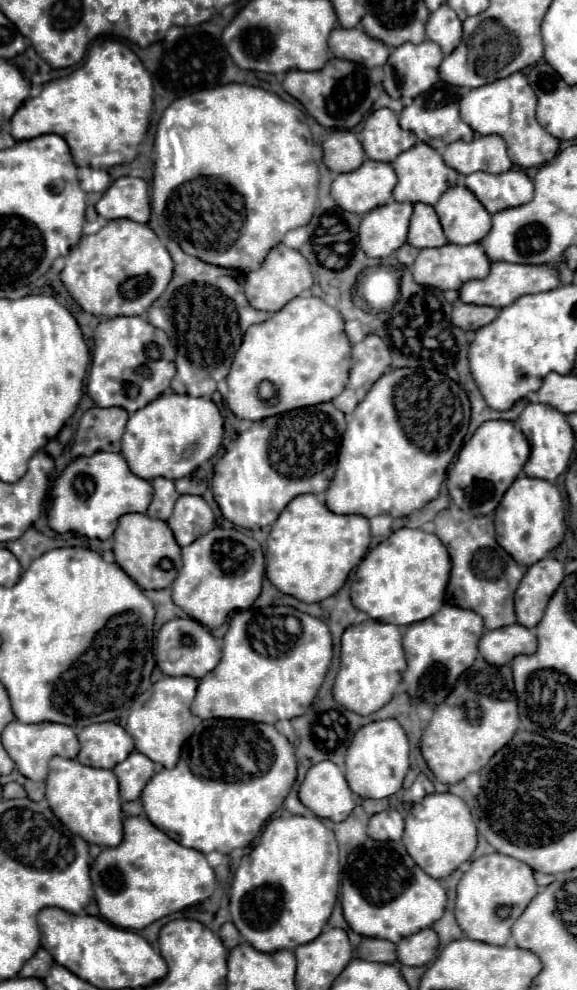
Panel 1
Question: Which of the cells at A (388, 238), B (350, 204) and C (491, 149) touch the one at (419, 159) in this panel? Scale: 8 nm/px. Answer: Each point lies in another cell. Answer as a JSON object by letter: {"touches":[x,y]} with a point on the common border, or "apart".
{"A":{"touches":[404,200]},"B":{"touches":[393,191]},"C":{"touches":[449,165]}}

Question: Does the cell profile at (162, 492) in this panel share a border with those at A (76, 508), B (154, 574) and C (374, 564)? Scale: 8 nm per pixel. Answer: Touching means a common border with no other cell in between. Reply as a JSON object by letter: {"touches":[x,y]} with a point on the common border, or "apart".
{"A":{"touches":[152,496]},"B":{"touches":[155,517]},"C":"apart"}

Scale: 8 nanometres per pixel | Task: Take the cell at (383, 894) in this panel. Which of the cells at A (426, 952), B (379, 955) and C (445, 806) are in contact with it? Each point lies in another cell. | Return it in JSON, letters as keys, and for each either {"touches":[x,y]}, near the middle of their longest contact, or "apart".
{"A":{"touches":[414,933]},"B":{"touches":[380,938]},"C":{"touches":[417,863]}}

